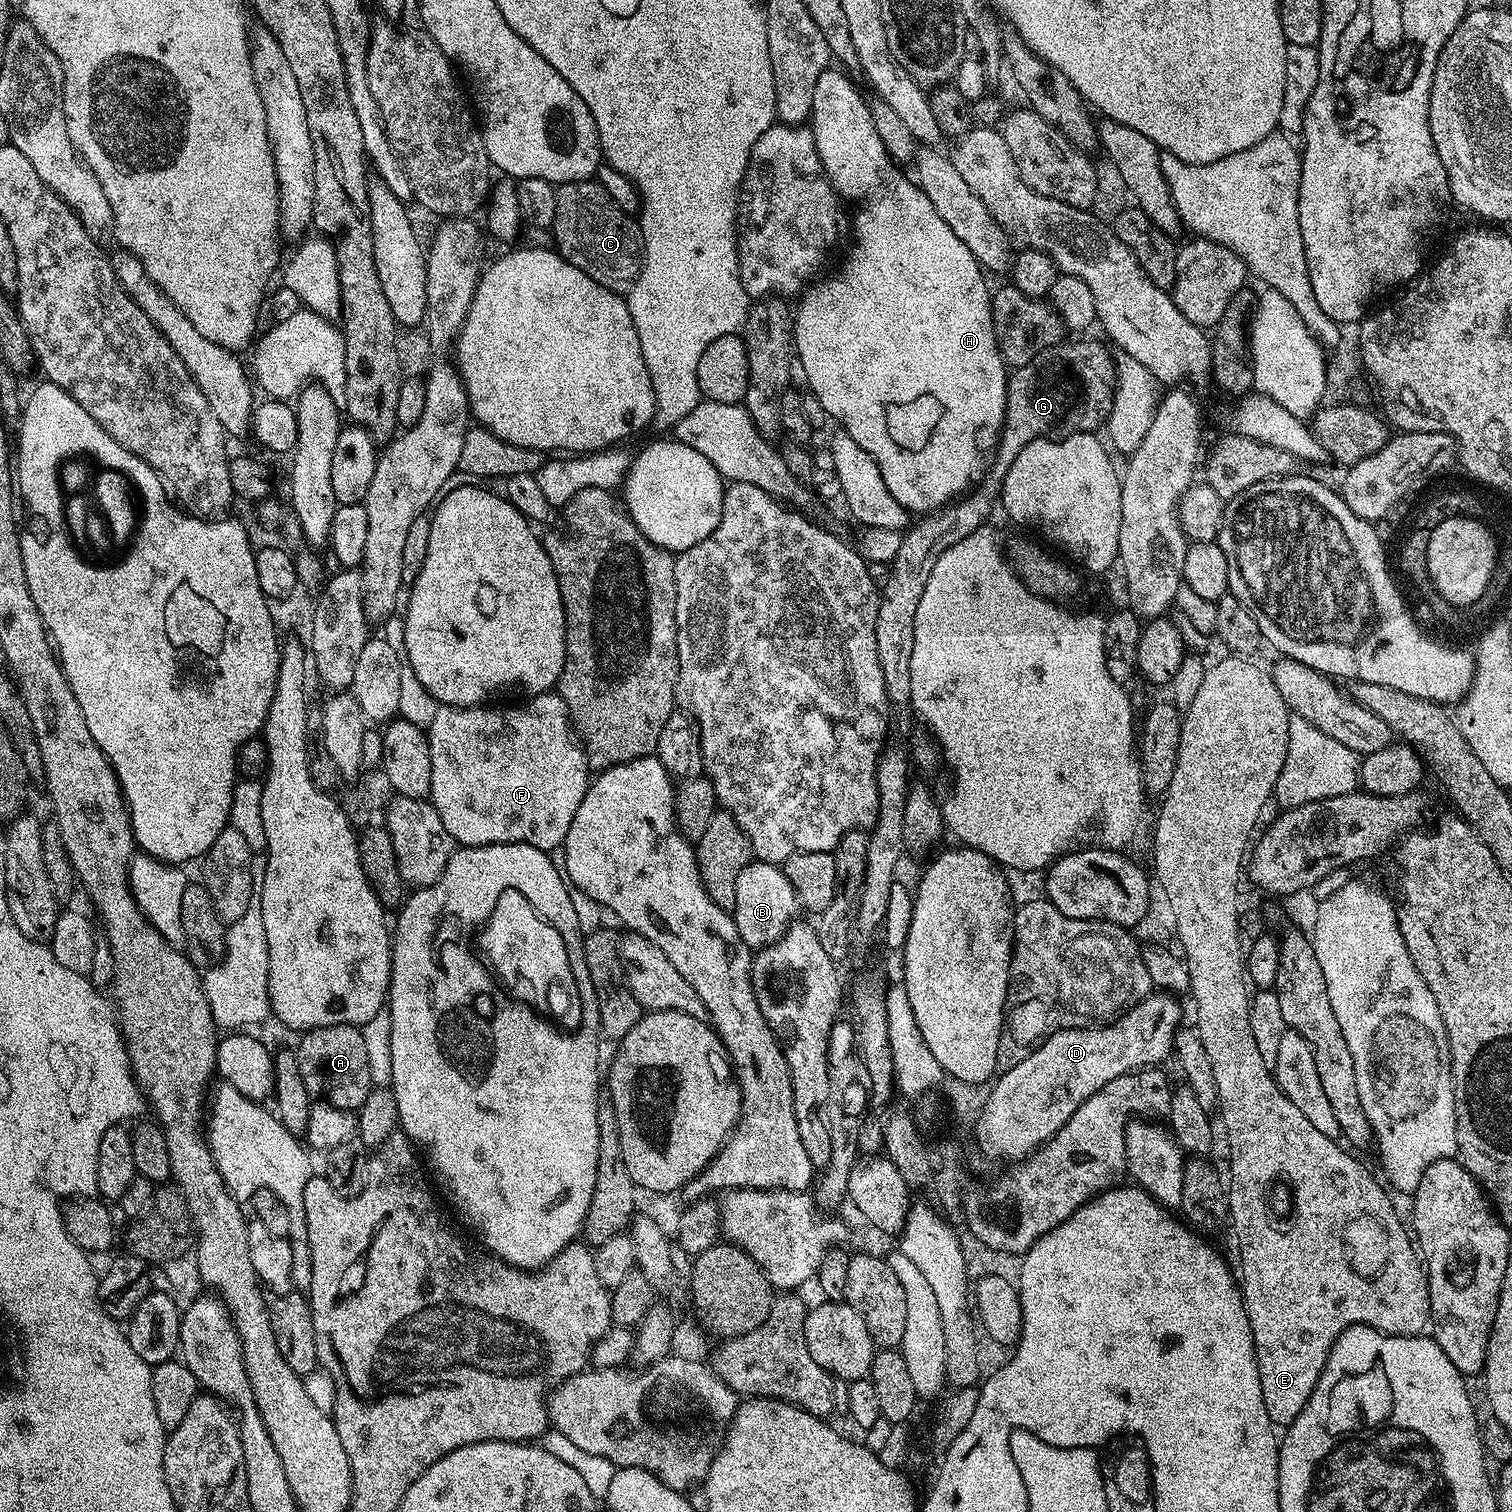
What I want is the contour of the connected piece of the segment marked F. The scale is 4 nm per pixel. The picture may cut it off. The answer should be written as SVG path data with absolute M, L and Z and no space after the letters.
M555 691L546 692L543 696L525 699L517 708L492 708L493 706L477 706L475 708L450 708L440 706L434 720L426 729L430 746L430 802L438 810L438 818L442 818L442 826L450 833L457 845L465 848L482 846L483 844L526 844L536 852L551 853L552 848L559 849L566 838L566 830L570 830L570 822L574 822L574 813L582 806L582 798L590 783L588 757L578 743L572 727L572 719L568 717L566 702Z

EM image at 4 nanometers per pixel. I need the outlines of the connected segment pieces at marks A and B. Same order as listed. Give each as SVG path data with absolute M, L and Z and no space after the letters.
M335 1024L305 1031L300 1045L294 1048L298 1074L306 1082L306 1090L313 1101L329 1104L347 1112L358 1110L374 1087L370 1066L366 1059L364 1033L354 1024Z
M761 860L747 864L734 882L734 906L731 914L738 926L742 942L753 950L759 950L774 943L797 919L798 901L790 878L786 878L783 867L767 864Z

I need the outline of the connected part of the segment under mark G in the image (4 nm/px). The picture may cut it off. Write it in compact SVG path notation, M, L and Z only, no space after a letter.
M1076 340L1073 344L1068 344L1069 342L1061 342L1050 346L1046 350L1042 350L1040 356L1035 356L1030 362L1026 362L1026 366L1015 369L1009 375L1008 378L1008 397L1006 398L1006 414L1004 415L1004 428L1000 432L1000 439L997 440L994 449L994 455L990 460L990 467L987 469L986 475L979 481L978 486L971 489L970 495L967 498L957 499L955 502L931 513L925 515L923 518L911 525L904 532L904 537L902 538L902 546L898 546L898 552L893 558L890 567L887 569L888 581L882 584L882 591L880 592L880 605L878 606L878 618L876 619L876 625L874 626L874 638L878 638L878 662L882 666L882 678L886 682L886 694L888 695L889 701L893 705L904 704L907 705L910 701L910 654L914 654L914 618L916 617L916 611L918 610L918 602L922 598L922 594L926 590L926 582L930 582L930 574L934 570L934 562L938 562L938 558L942 558L942 554L946 550L950 550L950 546L954 546L954 542L962 542L962 538L966 538L970 534L974 534L974 530L985 527L988 515L992 512L992 503L995 505L997 503L998 497L1000 495L1000 487L1004 484L1004 479L1006 474L1010 470L1010 466L1014 462L1014 458L1018 458L1018 454L1022 454L1022 450L1030 442L1035 440L1059 440L1065 436L1073 436L1079 432L1090 432L1095 433L1097 431L1096 427L1103 425L1108 419L1110 410L1112 409L1112 399L1116 393L1116 362L1113 353L1108 353L1109 345L1107 343L1099 344L1096 340Z

